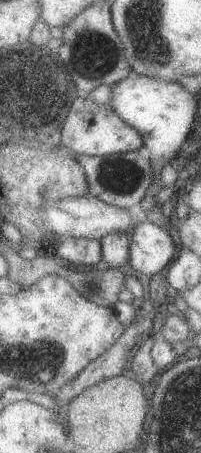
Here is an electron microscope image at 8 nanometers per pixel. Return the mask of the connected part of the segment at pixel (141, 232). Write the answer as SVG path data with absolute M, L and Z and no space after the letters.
M152 220L138 223L132 232L131 270L152 277L164 271L178 253L174 245L174 237L168 228L162 227Z

